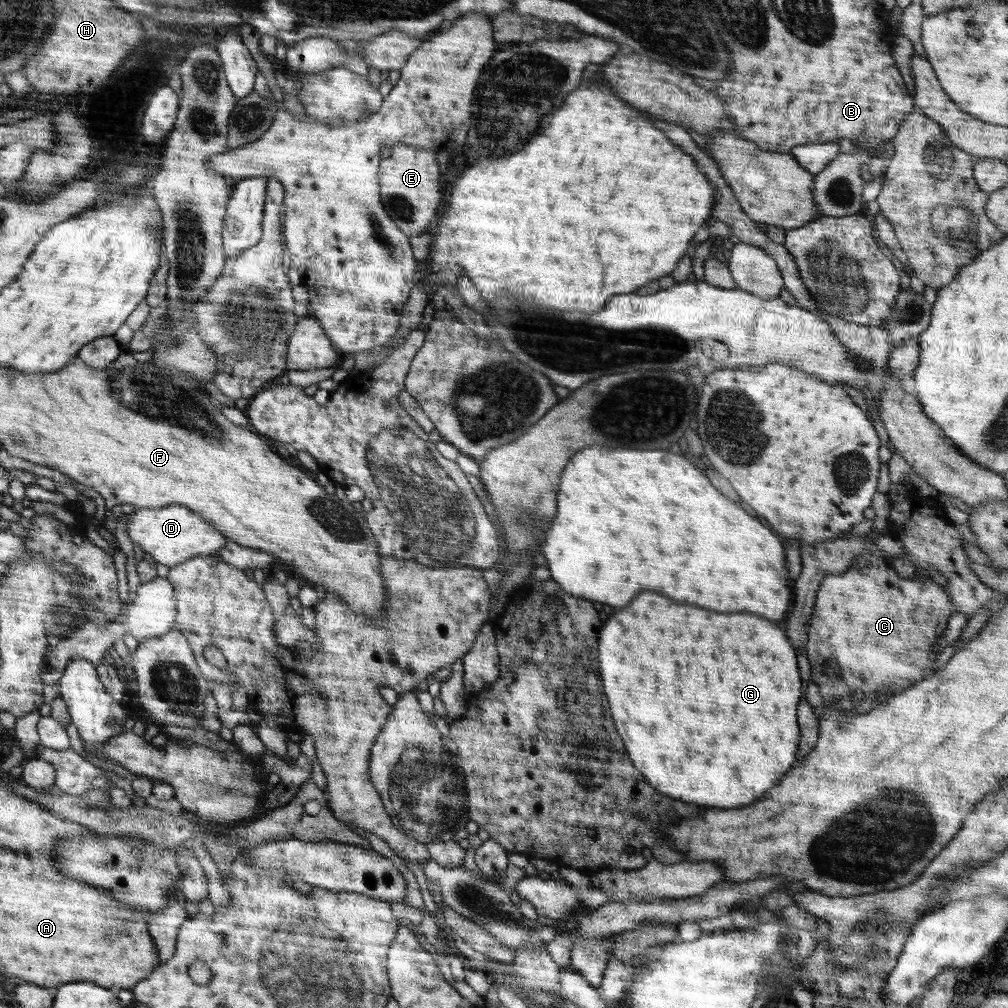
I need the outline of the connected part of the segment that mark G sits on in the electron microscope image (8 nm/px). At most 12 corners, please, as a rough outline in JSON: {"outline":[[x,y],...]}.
{"outline":[[638,594],[600,634],[628,758],[734,809],[792,768],[784,632]]}

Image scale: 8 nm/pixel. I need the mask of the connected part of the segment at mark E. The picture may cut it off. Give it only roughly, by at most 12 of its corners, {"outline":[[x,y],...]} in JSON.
{"outline":[[392,146],[381,200],[406,236],[421,236],[442,202],[434,149]]}

